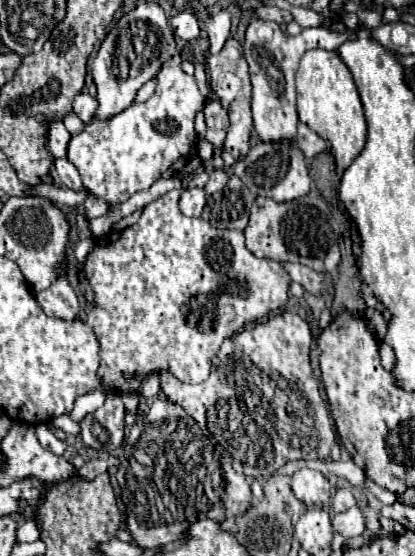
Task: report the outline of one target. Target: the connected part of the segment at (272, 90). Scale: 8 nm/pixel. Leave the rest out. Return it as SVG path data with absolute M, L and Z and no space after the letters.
M252 20L246 28L246 40L244 50L250 64L250 76L252 76L252 114L254 114L254 130L262 142L288 142L294 144L296 140L296 126L298 126L298 114L296 114L296 88L294 88L294 74L298 70L298 62L306 50L312 48L324 48L324 50L336 50L346 40L354 40L356 32L344 30L326 30L319 26L305 28L297 36L286 36L276 22L266 20Z

